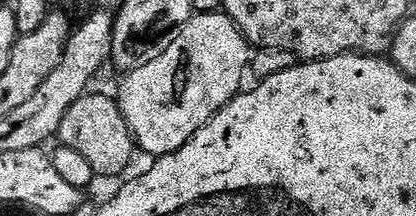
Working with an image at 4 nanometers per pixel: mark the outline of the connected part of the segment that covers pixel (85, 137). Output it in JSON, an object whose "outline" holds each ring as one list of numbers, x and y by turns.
{"outline":[[87,94,72,102,72,110,60,122,57,143,68,150,76,150,92,166,95,177,118,176,134,160,136,145,128,122,120,110,117,99,110,96]]}

